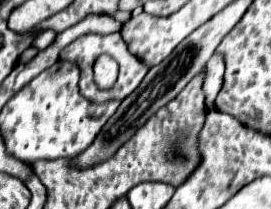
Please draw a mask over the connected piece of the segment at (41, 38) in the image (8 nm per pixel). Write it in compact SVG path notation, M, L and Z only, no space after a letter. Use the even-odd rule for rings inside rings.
M39 31L39 33L35 35L35 39L33 39L33 47L37 47L37 49L45 49L47 45L53 43L55 35L57 35L57 33L53 33L53 31Z

